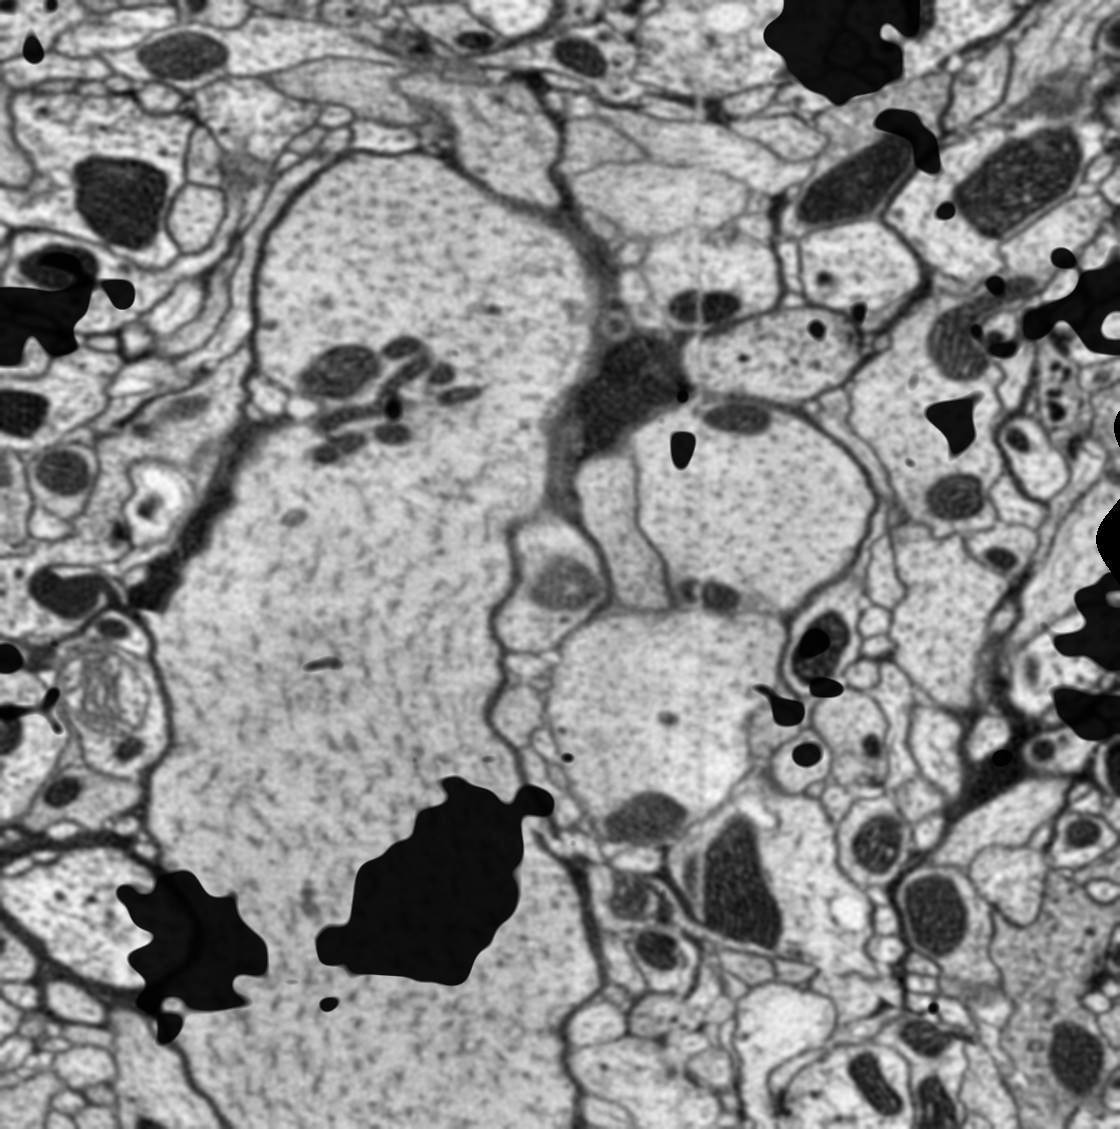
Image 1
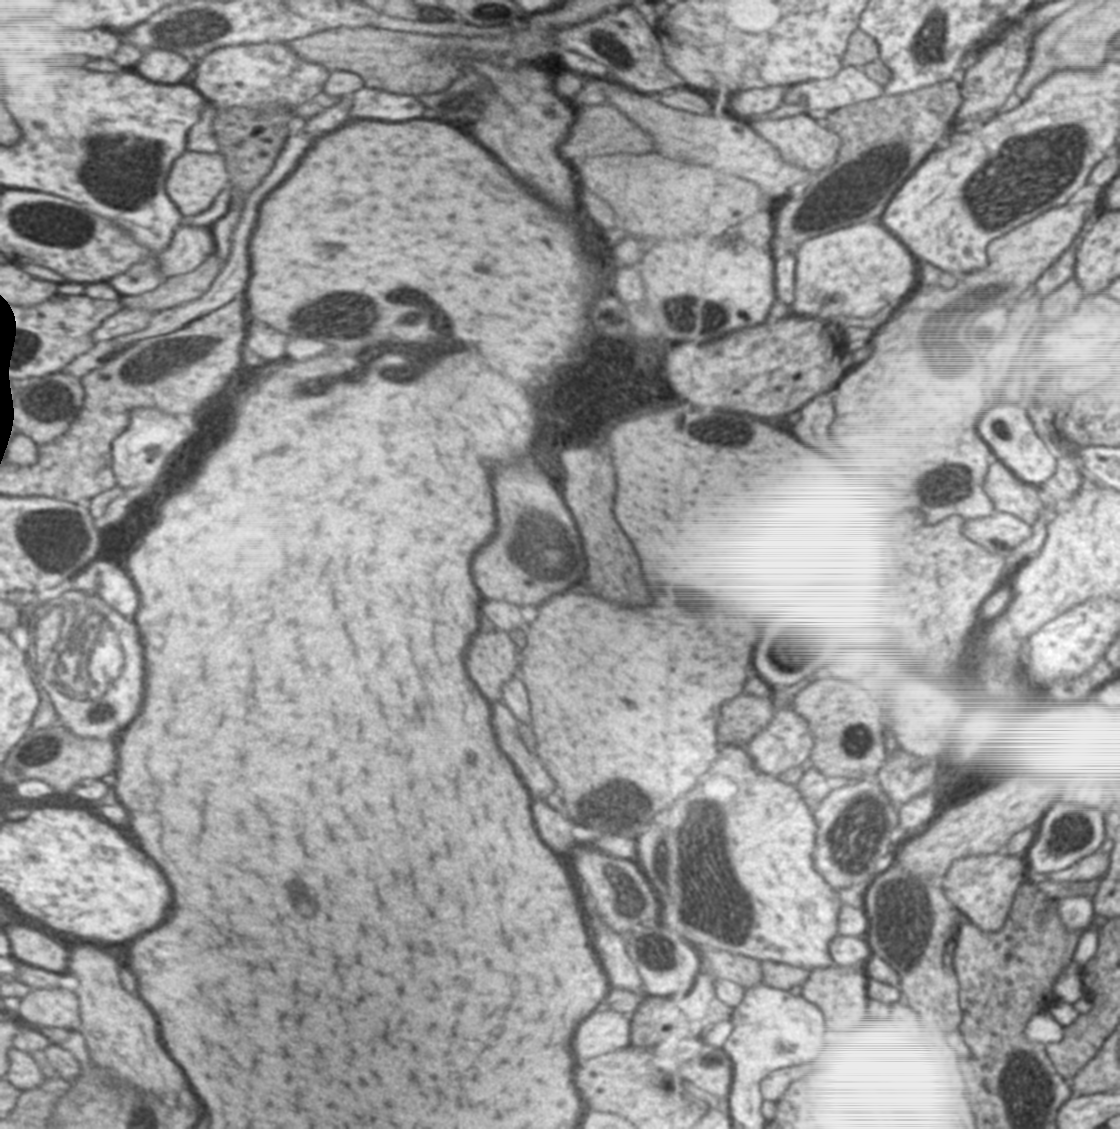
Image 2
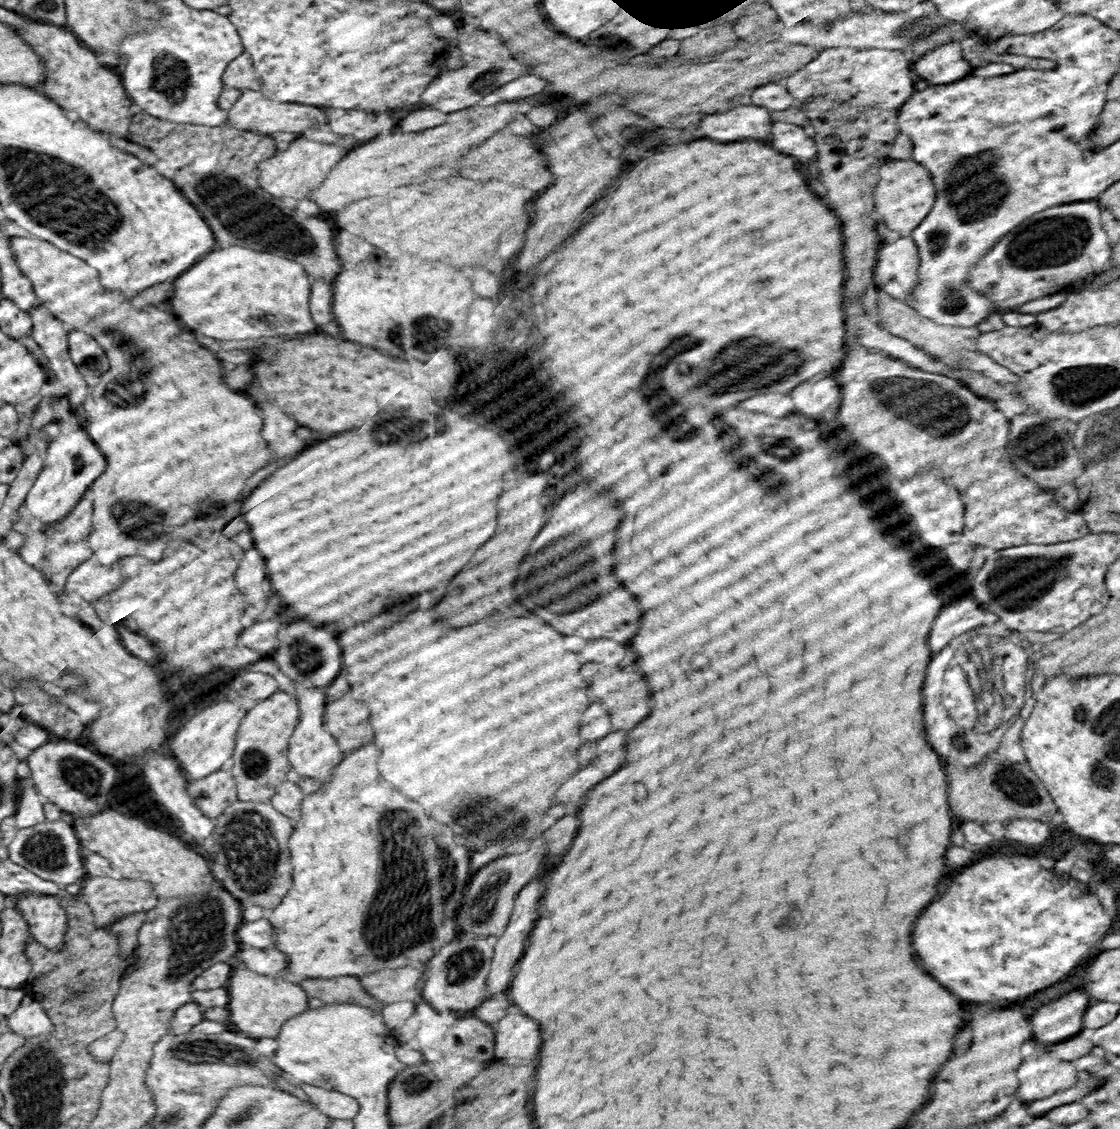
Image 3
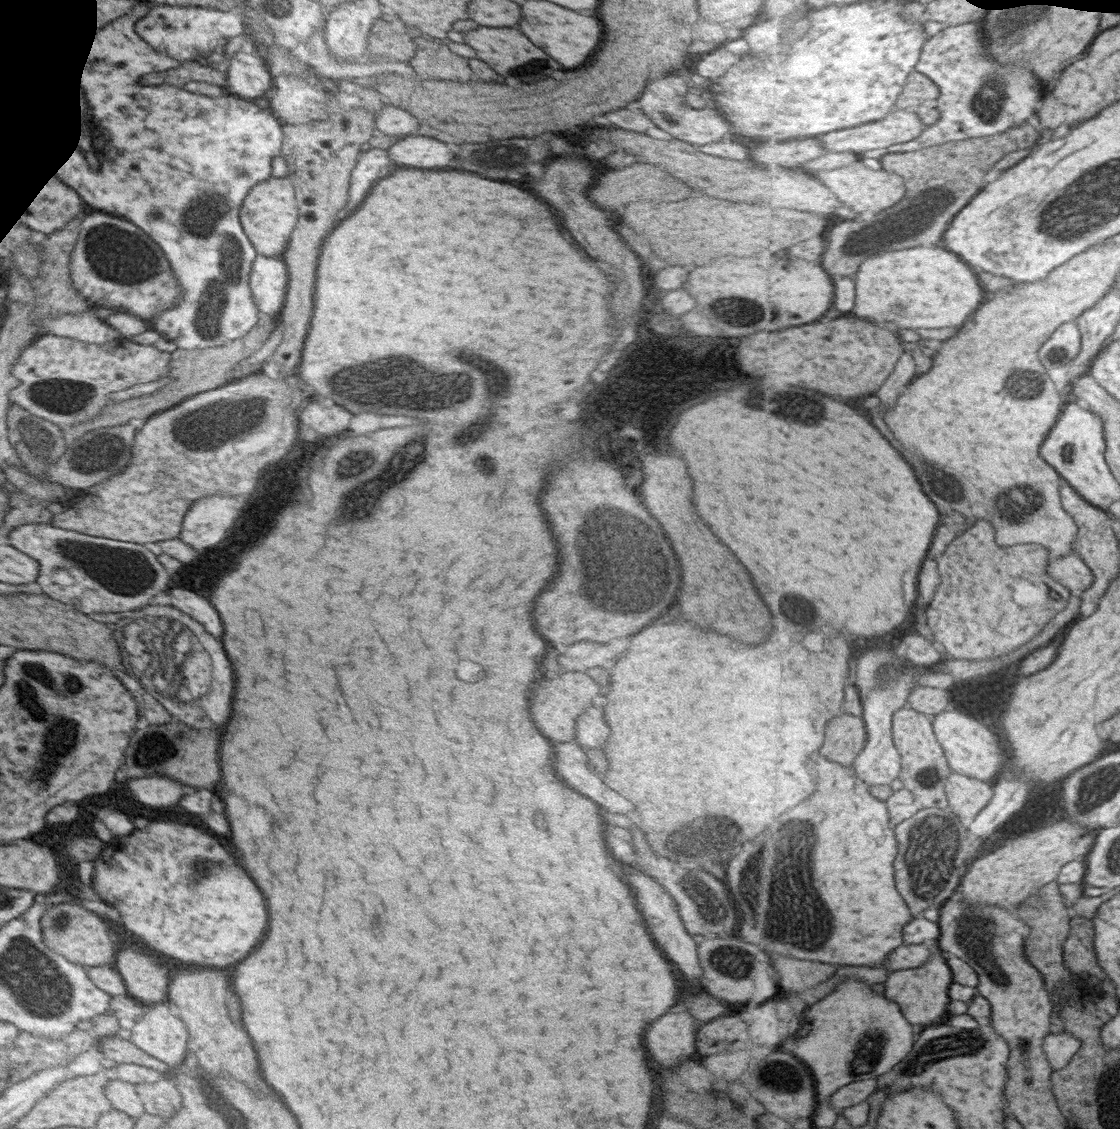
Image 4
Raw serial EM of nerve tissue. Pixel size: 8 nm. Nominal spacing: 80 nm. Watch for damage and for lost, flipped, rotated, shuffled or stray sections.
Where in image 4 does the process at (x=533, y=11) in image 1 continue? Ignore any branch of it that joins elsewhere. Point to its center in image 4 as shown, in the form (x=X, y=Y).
(x=564, y=37)

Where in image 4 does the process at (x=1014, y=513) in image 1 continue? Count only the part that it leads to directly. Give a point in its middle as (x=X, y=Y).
(x=1096, y=543)

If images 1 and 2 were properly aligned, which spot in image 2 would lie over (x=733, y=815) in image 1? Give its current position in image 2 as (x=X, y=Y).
(x=704, y=805)

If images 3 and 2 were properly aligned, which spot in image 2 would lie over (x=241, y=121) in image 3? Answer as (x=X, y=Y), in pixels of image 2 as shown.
(x=857, y=97)

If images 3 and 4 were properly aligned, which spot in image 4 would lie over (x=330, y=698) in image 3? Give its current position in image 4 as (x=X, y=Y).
(x=862, y=717)

